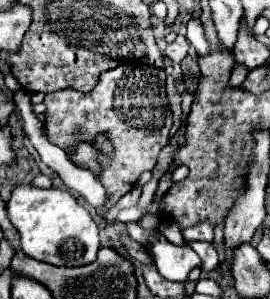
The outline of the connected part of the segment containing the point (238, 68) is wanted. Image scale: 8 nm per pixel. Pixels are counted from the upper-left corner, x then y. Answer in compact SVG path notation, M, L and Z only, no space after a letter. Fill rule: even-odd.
M235 64L231 71L229 86L236 87L241 85L247 77L248 73L249 72L243 65Z

